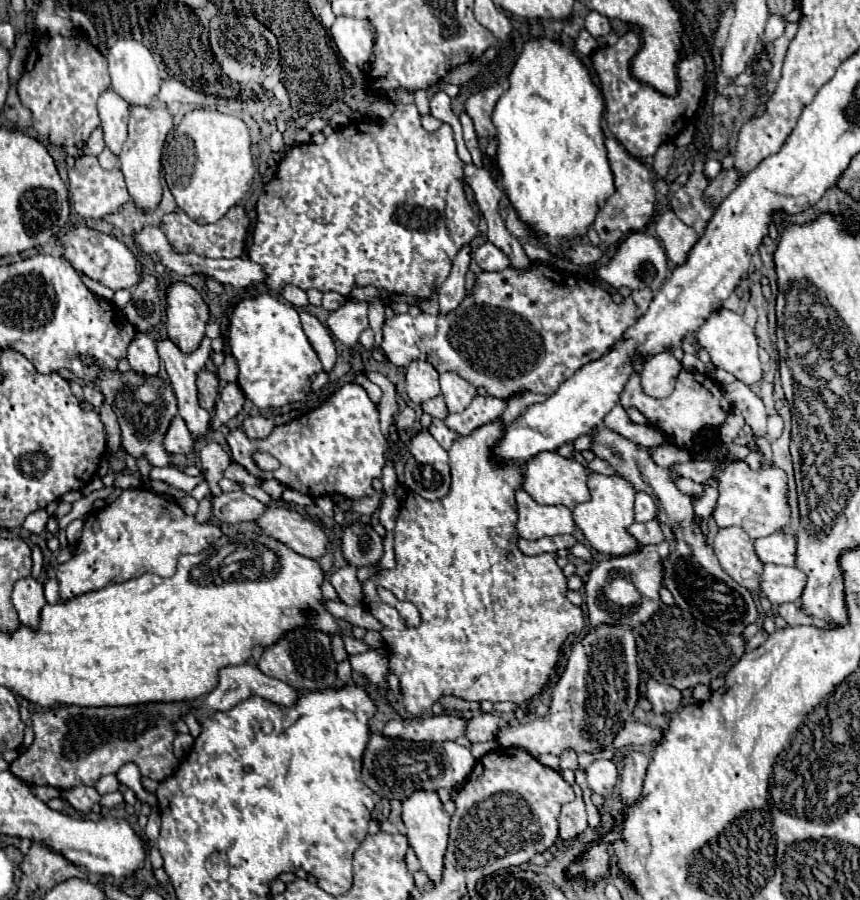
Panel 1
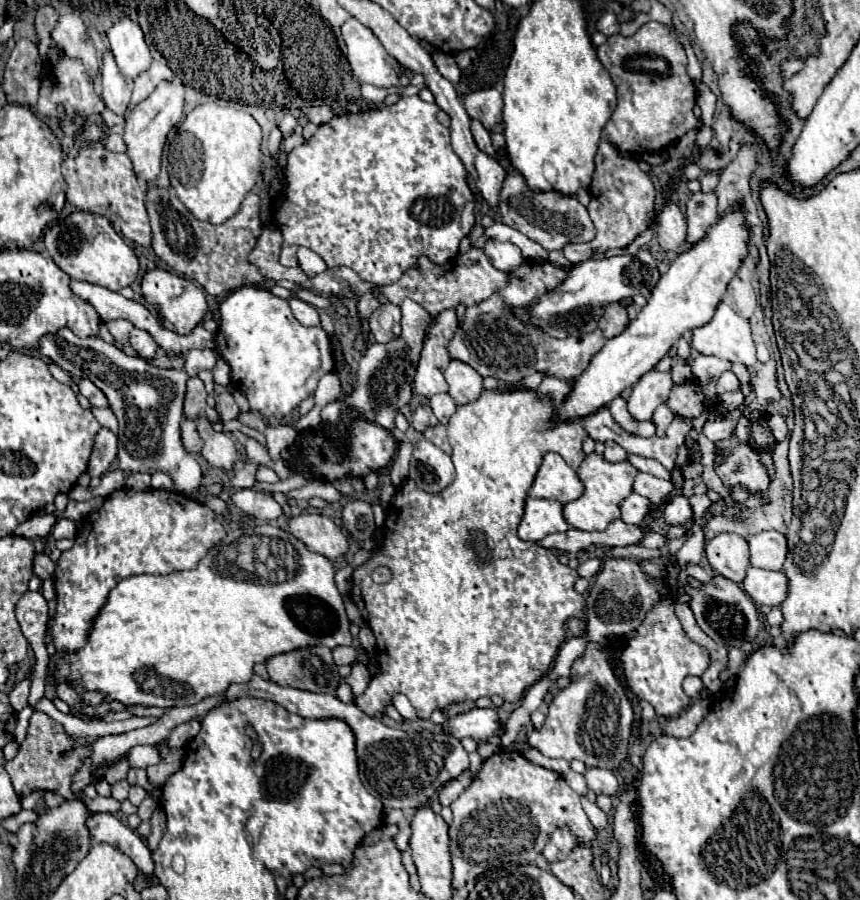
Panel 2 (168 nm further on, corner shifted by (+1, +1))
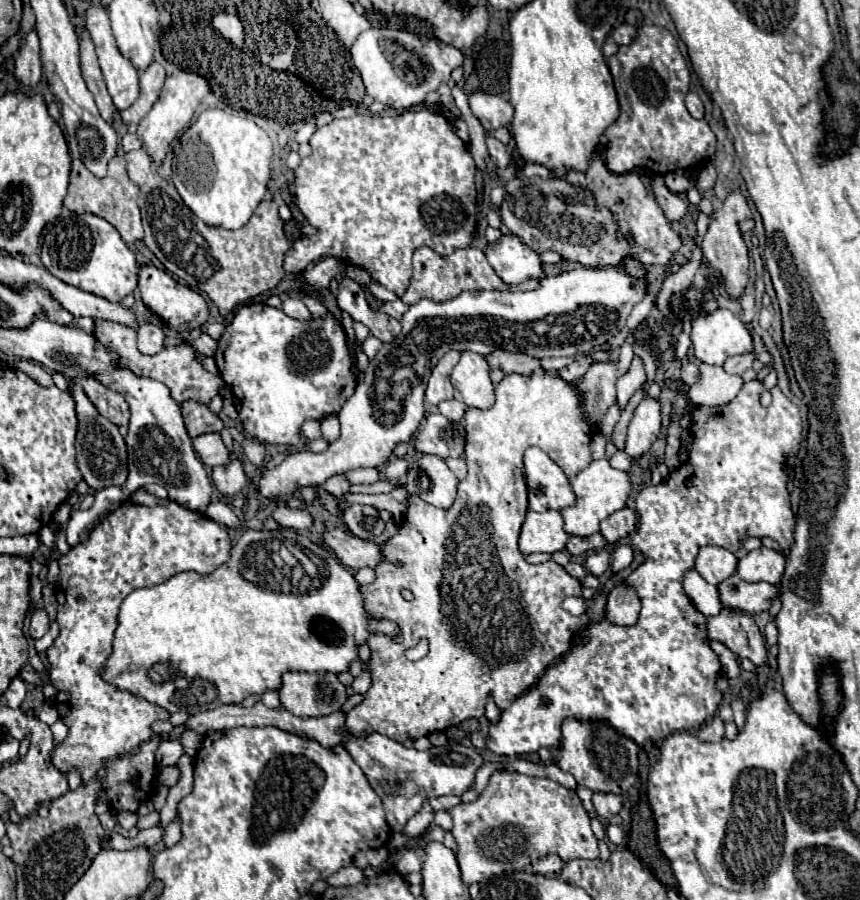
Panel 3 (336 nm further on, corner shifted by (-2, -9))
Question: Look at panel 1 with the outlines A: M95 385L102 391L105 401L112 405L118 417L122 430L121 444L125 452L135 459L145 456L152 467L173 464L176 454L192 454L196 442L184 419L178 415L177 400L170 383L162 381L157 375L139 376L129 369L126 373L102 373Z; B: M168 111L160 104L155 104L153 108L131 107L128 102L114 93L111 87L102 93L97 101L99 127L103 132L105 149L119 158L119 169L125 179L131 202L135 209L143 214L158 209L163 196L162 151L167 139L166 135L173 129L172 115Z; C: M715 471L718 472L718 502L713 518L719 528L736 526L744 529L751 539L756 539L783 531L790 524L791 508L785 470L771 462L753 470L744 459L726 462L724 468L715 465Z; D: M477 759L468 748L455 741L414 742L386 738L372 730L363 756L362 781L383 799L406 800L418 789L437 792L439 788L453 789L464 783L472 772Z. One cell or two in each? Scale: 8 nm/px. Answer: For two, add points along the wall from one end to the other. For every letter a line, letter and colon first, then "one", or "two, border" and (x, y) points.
A: two, border (177, 415), (169, 422), (169, 426), (162, 438), (163, 447), (172, 457)
B: two, border (131, 107), (126, 126), (126, 138), (118, 156)
C: one
D: one

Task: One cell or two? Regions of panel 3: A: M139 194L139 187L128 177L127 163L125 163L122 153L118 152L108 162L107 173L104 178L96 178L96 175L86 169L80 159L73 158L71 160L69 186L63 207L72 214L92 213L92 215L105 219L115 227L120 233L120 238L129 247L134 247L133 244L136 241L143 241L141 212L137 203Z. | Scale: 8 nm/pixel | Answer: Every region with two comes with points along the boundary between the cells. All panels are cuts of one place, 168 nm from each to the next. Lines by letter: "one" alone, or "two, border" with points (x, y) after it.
A: one

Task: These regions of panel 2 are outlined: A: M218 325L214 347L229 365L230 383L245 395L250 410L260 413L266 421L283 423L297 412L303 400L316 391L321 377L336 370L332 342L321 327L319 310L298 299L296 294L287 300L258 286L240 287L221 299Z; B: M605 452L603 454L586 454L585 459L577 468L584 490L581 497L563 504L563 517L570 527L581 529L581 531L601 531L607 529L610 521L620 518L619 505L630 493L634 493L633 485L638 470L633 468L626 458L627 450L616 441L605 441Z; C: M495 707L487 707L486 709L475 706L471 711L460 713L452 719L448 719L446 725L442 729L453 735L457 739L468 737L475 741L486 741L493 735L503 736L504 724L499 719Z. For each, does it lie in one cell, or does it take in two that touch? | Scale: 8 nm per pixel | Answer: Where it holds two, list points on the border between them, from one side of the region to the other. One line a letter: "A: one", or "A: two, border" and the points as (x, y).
A: two, border (288, 300), (292, 314), (300, 322), (307, 326), (320, 324)
B: two, border (601, 454), (612, 461), (626, 460)
C: one

